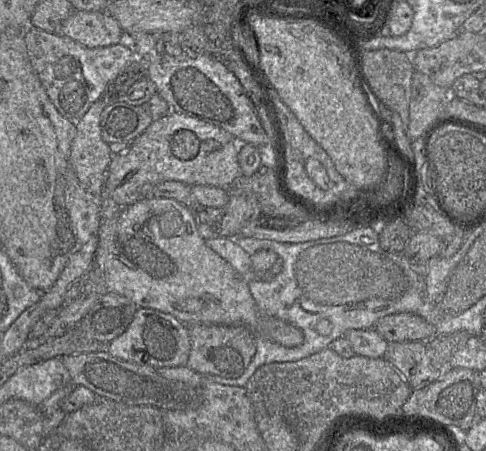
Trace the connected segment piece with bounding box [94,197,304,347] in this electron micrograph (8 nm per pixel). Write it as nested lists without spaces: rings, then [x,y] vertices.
[[[148,197],[122,207],[117,217],[103,220],[99,227],[94,266],[102,270],[108,292],[123,295],[138,307],[168,313],[183,324],[243,325],[250,328],[256,337],[284,347],[296,347],[304,341],[301,329],[265,315],[258,309],[249,289],[248,278],[238,274],[206,245],[198,232],[192,209],[174,199]]]

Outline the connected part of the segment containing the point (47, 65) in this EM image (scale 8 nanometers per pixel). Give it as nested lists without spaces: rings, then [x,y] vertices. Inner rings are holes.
[[[36,27],[26,29],[27,54],[47,96],[67,120],[77,124],[92,104],[101,99],[108,86],[136,60],[128,46],[87,48],[62,34],[48,33]]]

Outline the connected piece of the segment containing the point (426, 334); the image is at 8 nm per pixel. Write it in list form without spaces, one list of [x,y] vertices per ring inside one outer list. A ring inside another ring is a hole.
[[[410,313],[385,316],[374,325],[373,329],[388,343],[424,342],[436,335],[431,324]]]

